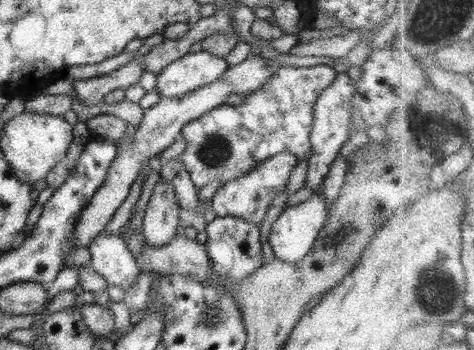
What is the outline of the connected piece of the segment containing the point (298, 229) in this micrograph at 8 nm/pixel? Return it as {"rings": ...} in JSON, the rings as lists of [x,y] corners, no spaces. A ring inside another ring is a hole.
{"rings":[[[314,193],[312,198],[293,206],[287,206],[273,222],[268,243],[275,257],[286,263],[298,263],[305,255],[311,253],[319,231],[324,227],[327,218],[324,193]],[[323,195],[323,196],[322,196]]]}

